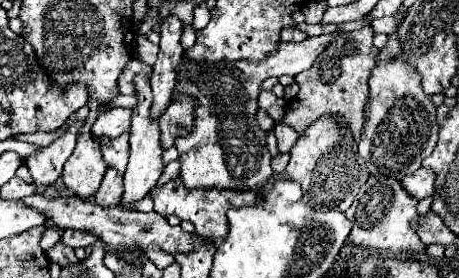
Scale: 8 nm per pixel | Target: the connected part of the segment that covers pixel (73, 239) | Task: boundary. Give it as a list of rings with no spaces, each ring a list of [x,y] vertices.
[[[66,229],[66,231],[62,233],[62,239],[60,239],[60,241],[62,241],[64,245],[72,247],[72,249],[76,249],[76,247],[90,247],[90,245],[96,243],[94,235],[86,235],[86,233],[74,231],[74,229]]]

